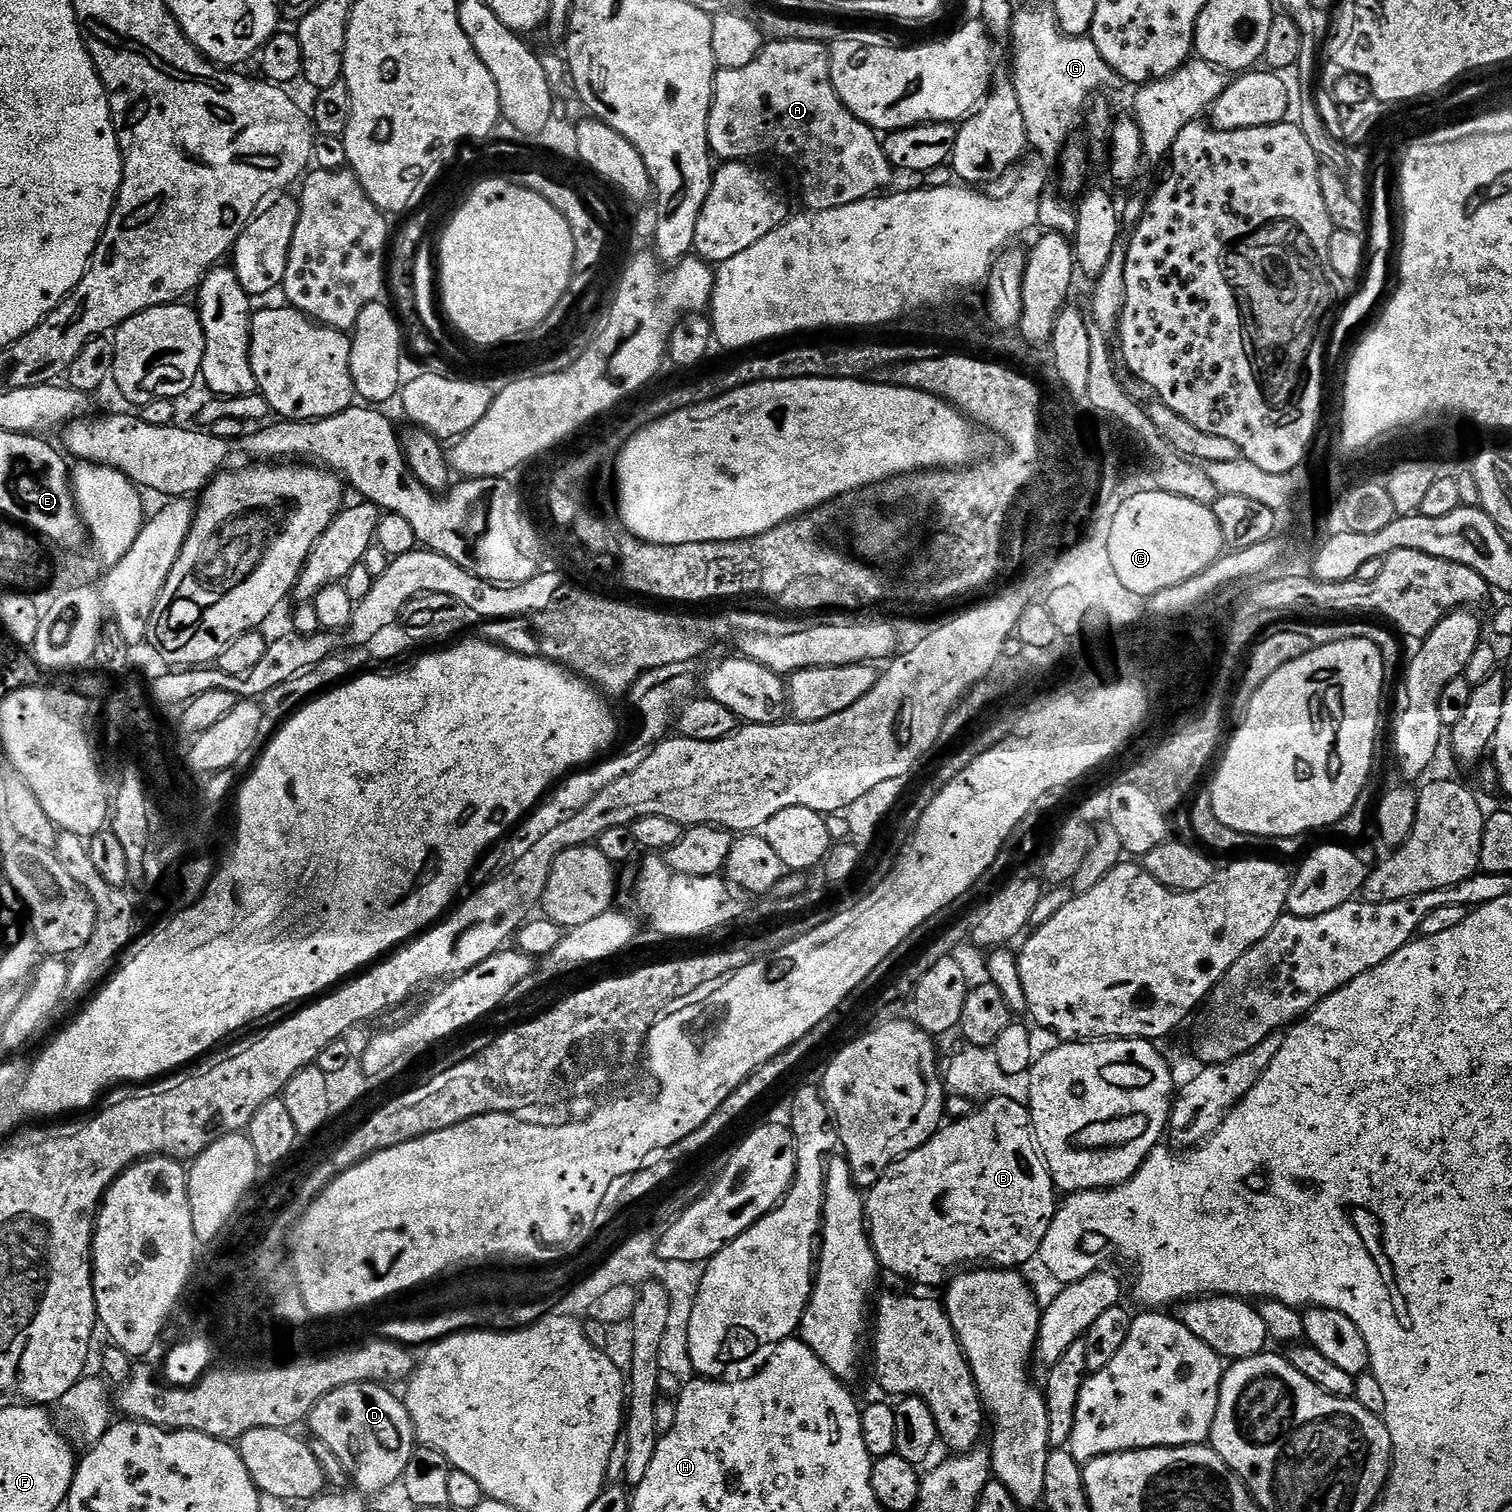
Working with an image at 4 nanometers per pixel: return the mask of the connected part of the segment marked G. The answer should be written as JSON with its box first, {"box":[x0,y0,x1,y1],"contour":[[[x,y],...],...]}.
{"box":[1012,7,1121,162],"contour":[[[1051,7],[1024,8],[1012,17],[1012,89],[1018,94],[1022,122],[1026,122],[1029,149],[1045,162],[1056,162],[1066,147],[1072,116],[1083,113],[1099,88],[1121,83],[1120,75],[1098,54],[1088,36],[1067,36],[1058,26]]]}

